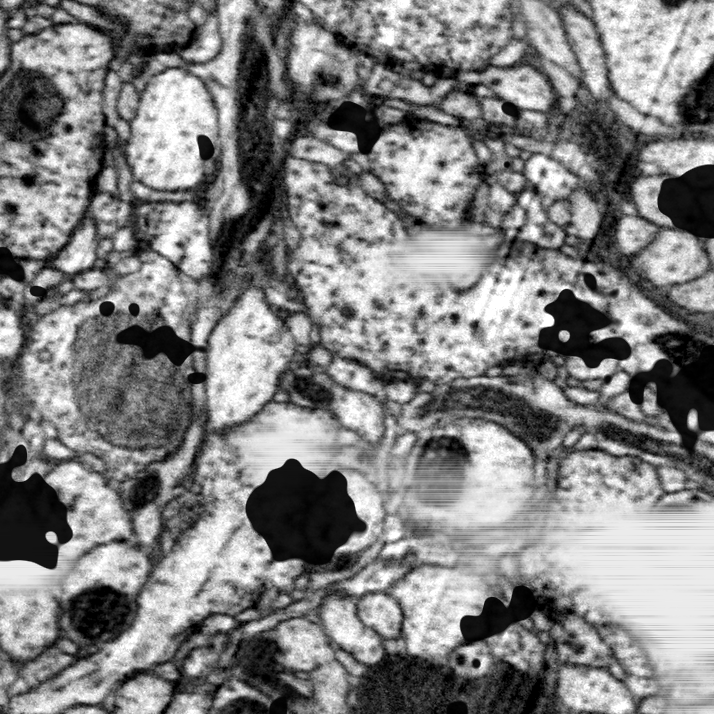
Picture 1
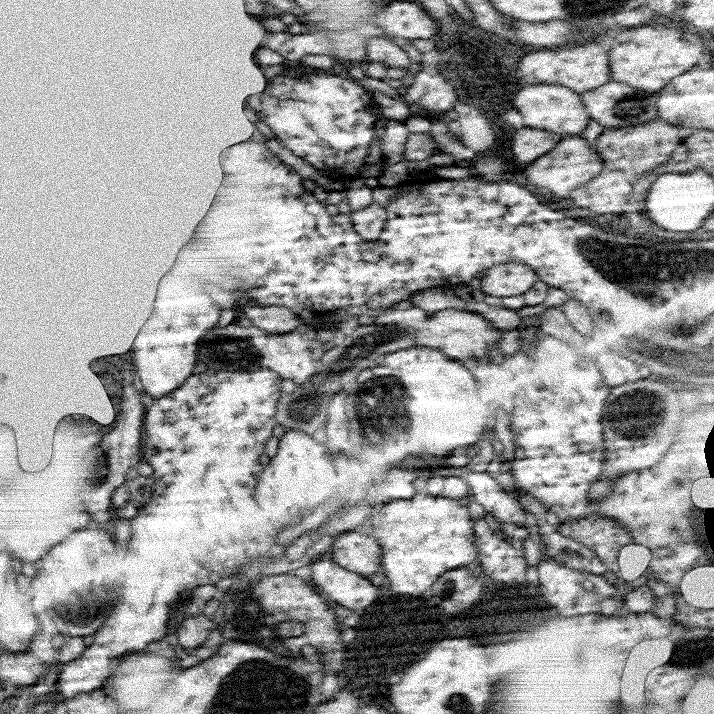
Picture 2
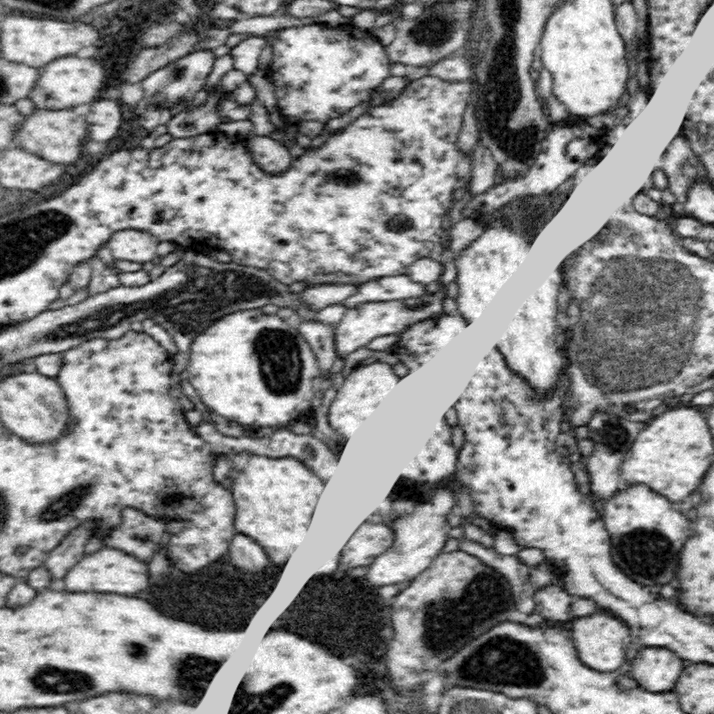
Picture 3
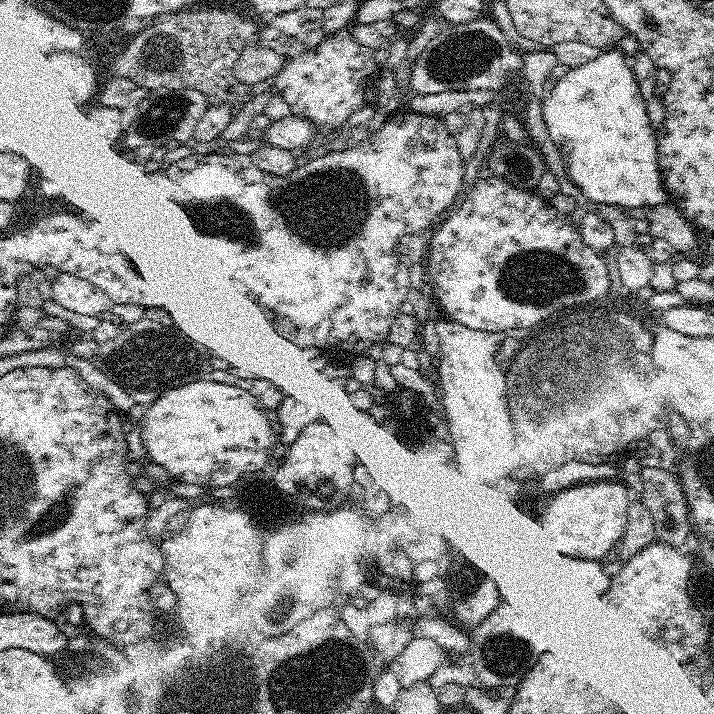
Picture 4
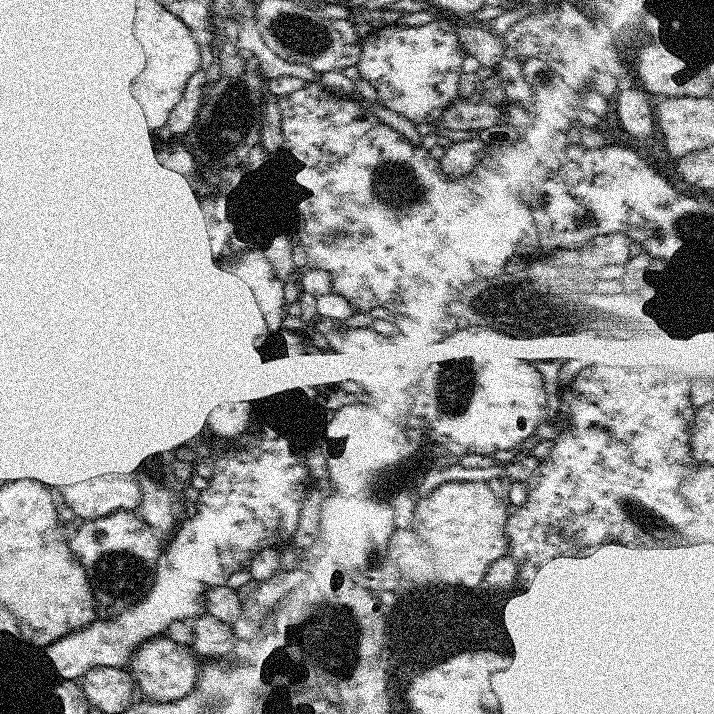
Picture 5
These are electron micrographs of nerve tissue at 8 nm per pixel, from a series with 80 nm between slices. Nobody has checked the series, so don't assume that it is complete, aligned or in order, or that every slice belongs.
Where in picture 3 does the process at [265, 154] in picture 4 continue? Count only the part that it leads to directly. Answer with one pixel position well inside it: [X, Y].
[271, 155]

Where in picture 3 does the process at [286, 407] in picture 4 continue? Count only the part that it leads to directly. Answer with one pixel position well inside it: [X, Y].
[374, 319]

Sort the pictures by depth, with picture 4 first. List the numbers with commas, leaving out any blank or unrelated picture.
4, 5, 3, 1, 2

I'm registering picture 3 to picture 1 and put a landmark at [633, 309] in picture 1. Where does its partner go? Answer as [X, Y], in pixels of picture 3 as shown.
[101, 191]

